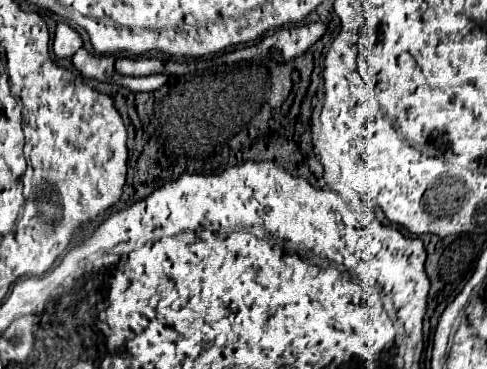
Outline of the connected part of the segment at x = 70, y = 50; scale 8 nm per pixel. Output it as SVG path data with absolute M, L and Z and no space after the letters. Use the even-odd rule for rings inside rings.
M58 24L52 48L54 48L54 54L58 58L70 58L70 56L74 56L82 48L82 38L68 24Z

